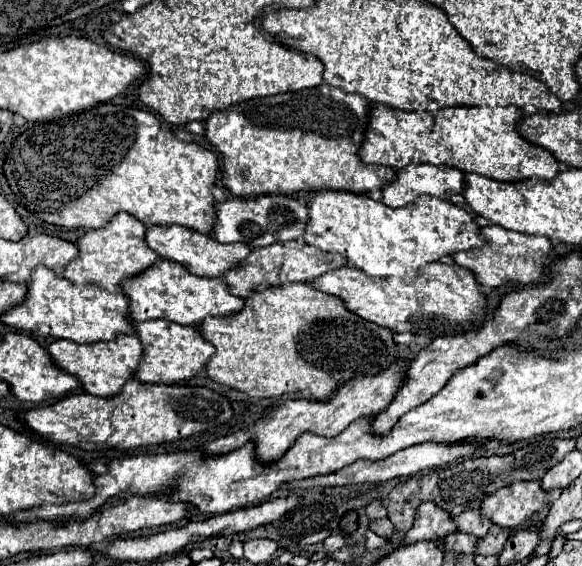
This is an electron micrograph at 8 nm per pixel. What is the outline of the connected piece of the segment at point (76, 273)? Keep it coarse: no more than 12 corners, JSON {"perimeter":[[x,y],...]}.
{"perimeter":[[130,213],[78,237],[64,267],[76,285],[120,293],[158,261]]}

